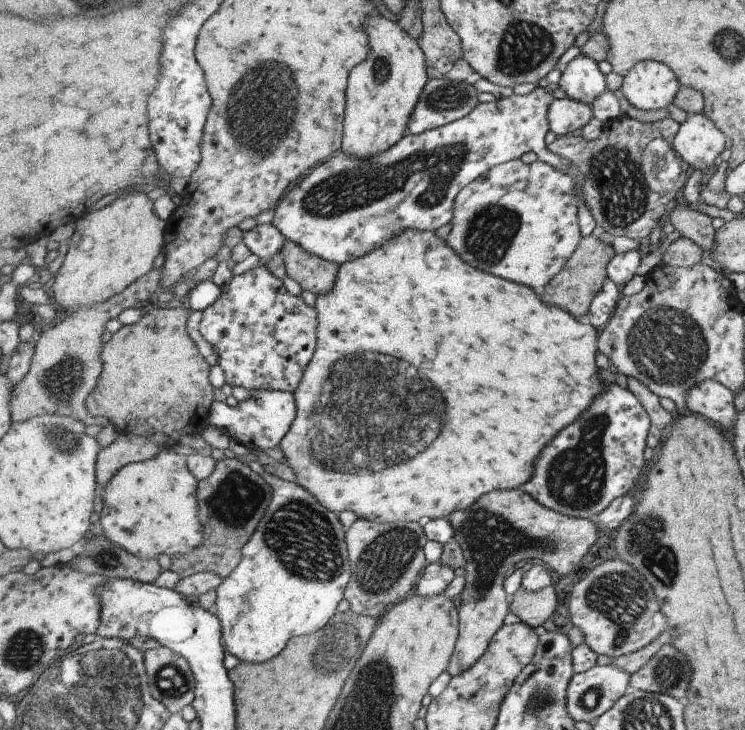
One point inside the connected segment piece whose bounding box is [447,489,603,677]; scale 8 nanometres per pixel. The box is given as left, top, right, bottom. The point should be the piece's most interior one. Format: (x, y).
(497, 536)

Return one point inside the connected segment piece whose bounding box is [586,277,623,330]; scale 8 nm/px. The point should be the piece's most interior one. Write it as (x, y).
(604, 306)

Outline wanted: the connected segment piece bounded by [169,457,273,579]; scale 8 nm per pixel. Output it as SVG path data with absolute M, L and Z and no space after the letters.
M236 457L218 460L213 474L201 481L198 489L199 518L205 530L205 542L192 554L183 558L175 556L169 569L181 579L204 572L226 579L239 566L243 548L265 516L272 494L271 486L242 460Z

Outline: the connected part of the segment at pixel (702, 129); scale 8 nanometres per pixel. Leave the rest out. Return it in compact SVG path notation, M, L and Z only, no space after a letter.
M703 113L687 115L670 142L682 162L697 170L709 168L724 149L723 133Z

